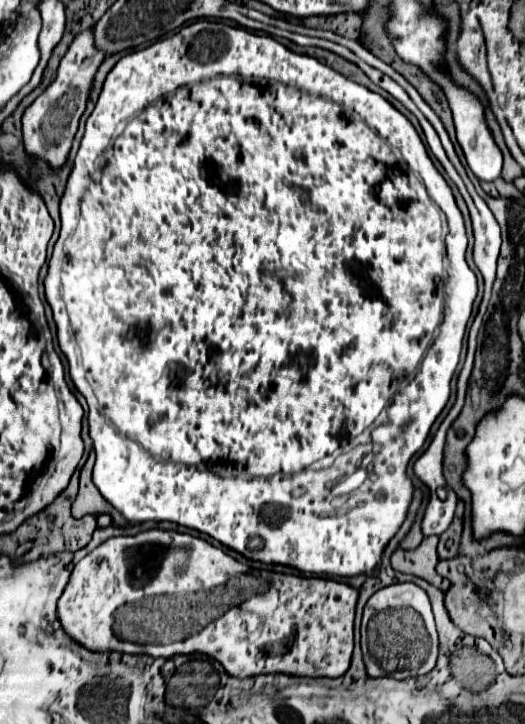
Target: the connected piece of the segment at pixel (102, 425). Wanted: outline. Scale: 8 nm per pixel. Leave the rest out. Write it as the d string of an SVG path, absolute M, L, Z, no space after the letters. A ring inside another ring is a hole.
M198 20L194 24L184 26L180 32L176 32L170 38L158 40L158 42L150 44L148 48L126 54L110 70L104 86L102 86L100 98L96 102L96 108L90 114L90 118L86 120L86 132L84 132L80 150L76 154L74 168L72 168L68 184L66 184L66 192L60 200L59 211L61 230L56 248L52 252L52 258L48 262L48 276L44 280L44 292L46 292L48 304L54 312L54 322L58 326L58 344L60 350L66 354L66 360L68 360L68 366L70 366L68 368L70 378L72 378L76 390L84 394L84 398L90 406L88 428L90 428L90 438L92 438L93 449L96 452L92 482L98 488L98 492L102 494L102 498L106 502L110 502L118 512L122 512L126 516L126 520L130 520L130 522L146 522L146 520L176 522L176 524L182 524L186 528L192 528L192 530L198 530L202 534L216 538L218 542L222 542L224 546L240 552L248 560L294 566L302 572L312 572L312 574L354 576L354 574L372 572L378 566L388 540L396 534L396 530L400 528L400 524L406 518L406 510L408 510L408 504L410 504L412 492L414 492L412 482L406 476L406 466L408 466L410 458L416 454L416 450L420 450L422 444L426 442L430 426L434 424L434 420L438 418L438 414L444 410L444 406L448 402L450 380L452 380L454 370L456 370L458 360L460 360L466 322L470 318L472 302L474 302L476 292L478 292L476 276L464 260L466 246L468 246L468 238L466 238L466 230L464 230L464 218L462 218L462 214L456 206L456 200L452 196L450 186L446 184L444 176L432 164L432 160L430 160L418 132L410 124L410 120L404 114L400 114L390 102L386 102L380 94L374 94L368 88L344 78L342 74L334 72L332 68L320 64L316 58L310 58L310 56L304 56L304 54L294 54L292 50L288 50L286 46L282 46L271 36L256 36L256 34L250 34L250 32L238 28L238 26L230 26L230 24L224 24L224 22ZM118 126L124 126L124 130L118 136L114 136ZM442 218L446 218L446 224L448 224L448 232L446 232L448 246L446 246L446 238L442 234ZM68 316L70 316L72 328L68 326ZM387 408L390 410L390 424L392 424L392 462L390 462L392 466L390 464L388 466L374 466L376 480L364 482L360 488L346 494L348 500L342 502L340 506L332 506L332 502L330 502L332 484L326 488L324 480L316 480L316 476L312 476L312 480L310 480L310 476L306 476L308 480L292 482L292 476L306 470L312 464L315 464L317 468L321 467L322 458L331 458L331 454L333 458L340 455L340 461L344 462L356 446L371 442L371 431L381 423L389 422ZM314 492L328 492L328 500L326 498L320 500L320 508L314 504Z

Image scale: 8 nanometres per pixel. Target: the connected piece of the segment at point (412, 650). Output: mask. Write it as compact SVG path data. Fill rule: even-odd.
M412 582L392 584L368 600L362 616L362 652L370 678L384 678L398 670L408 670L410 676L422 676L436 666L438 636L434 616L428 596L420 586Z

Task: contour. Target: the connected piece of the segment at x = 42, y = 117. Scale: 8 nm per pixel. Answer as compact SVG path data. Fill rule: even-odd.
M92 28L78 34L70 50L60 62L56 80L26 108L22 116L22 142L28 156L36 160L44 160L50 168L62 168L66 164L74 134L78 130L78 120L86 108L92 80L102 60L104 60L104 52L94 48Z

